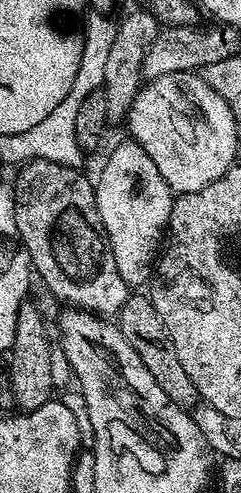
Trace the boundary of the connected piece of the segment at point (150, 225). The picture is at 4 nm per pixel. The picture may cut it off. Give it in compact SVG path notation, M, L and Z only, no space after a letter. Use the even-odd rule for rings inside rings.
M126 143L110 154L95 178L94 190L100 222L115 256L116 271L131 288L139 288L146 285L154 273L175 196L151 160L139 164L141 146Z

